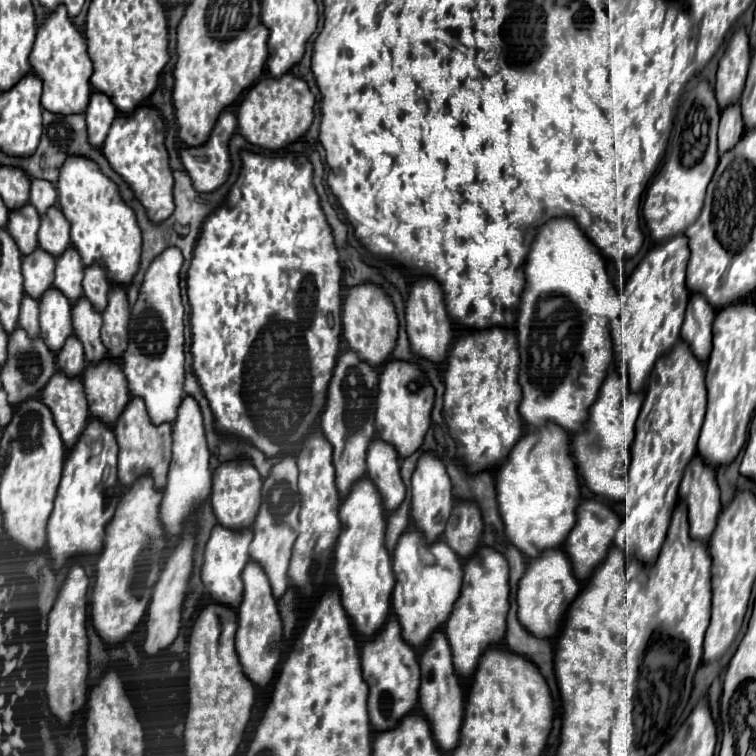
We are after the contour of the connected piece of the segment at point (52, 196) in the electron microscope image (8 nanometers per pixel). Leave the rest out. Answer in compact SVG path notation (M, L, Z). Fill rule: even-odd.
M32 180L32 190L30 190L30 204L38 210L40 216L48 212L58 200L56 188L48 180Z

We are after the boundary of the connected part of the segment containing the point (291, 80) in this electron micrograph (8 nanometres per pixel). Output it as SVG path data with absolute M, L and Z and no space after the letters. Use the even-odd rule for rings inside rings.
M284 74L282 78L260 78L244 96L238 108L238 134L244 136L250 144L256 144L266 150L278 150L300 136L306 134L314 120L314 96L308 84L292 74Z

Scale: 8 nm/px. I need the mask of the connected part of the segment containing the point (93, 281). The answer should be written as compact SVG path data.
M98 264L86 268L82 286L84 286L84 294L92 302L92 306L98 312L104 312L106 300L108 300L108 292L110 292L110 280L106 278L106 272Z

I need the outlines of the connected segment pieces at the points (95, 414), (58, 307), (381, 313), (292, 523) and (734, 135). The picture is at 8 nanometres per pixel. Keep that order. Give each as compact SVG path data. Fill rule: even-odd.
M114 360L88 364L82 374L82 384L86 388L90 418L114 426L130 402L130 390L120 364Z
M50 288L40 300L40 336L54 354L58 354L68 336L74 334L70 308L72 306L66 296L56 288Z
M360 284L352 290L348 290L348 296L346 296L344 308L342 308L342 326L344 326L342 334L344 334L348 348L352 352L356 352L356 356L362 362L370 364L372 368L380 368L382 364L386 364L386 360L390 358L390 354L396 346L398 320L396 320L394 306L382 288L378 288L374 284Z
M292 456L282 458L278 464L274 464L270 476L264 480L262 488L262 506L258 512L258 518L254 522L254 540L250 544L250 558L262 566L266 572L272 594L276 598L282 598L288 590L288 562L292 554L294 540L298 536L298 512L300 512L300 494L298 494L298 466Z
M734 104L722 112L720 118L720 130L718 130L718 148L720 152L728 152L738 144L738 140L744 134L744 122L740 114L740 106Z

